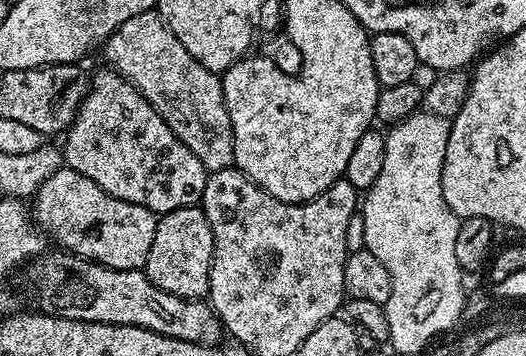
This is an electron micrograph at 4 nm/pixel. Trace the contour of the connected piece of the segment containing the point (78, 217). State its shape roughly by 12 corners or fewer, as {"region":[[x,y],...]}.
{"region":[[60,167],[33,220],[60,250],[143,269],[159,217]]}

